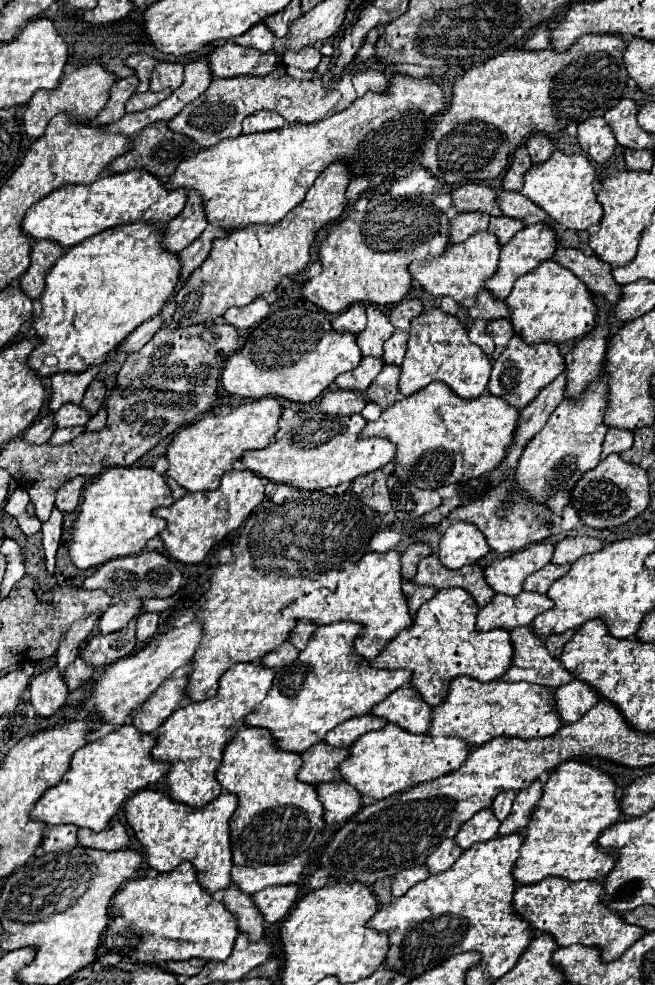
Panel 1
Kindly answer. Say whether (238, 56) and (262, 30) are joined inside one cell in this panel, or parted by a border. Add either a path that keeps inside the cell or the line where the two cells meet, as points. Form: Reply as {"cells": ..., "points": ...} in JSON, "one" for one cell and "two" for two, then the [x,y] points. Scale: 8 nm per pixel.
{"cells":"two","points":[[231,40],[232,43],[235,43],[237,46],[252,48],[262,53],[267,53],[271,51]]}

